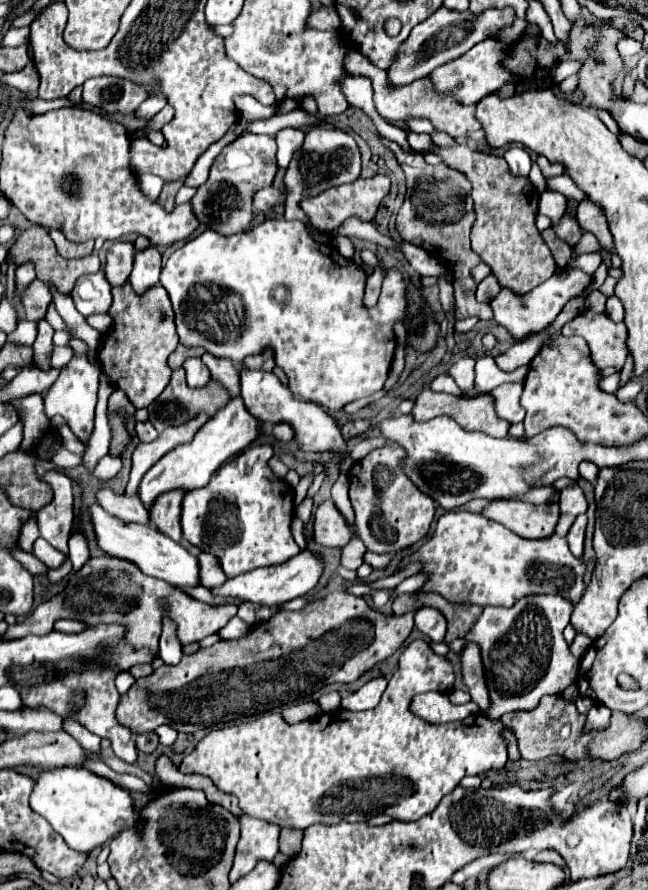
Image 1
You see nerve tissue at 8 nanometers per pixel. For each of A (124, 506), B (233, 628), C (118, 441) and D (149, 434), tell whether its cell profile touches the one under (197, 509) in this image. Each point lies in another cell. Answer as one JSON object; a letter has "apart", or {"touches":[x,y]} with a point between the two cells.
{"A":"apart","B":"apart","C":"apart","D":"apart"}

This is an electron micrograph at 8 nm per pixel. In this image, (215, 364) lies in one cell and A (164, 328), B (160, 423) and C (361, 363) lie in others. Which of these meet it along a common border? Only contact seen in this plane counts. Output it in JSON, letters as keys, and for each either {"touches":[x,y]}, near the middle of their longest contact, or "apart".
{"A":"apart","B":{"touches":[222,386]},"C":{"touches":[222,357]}}

